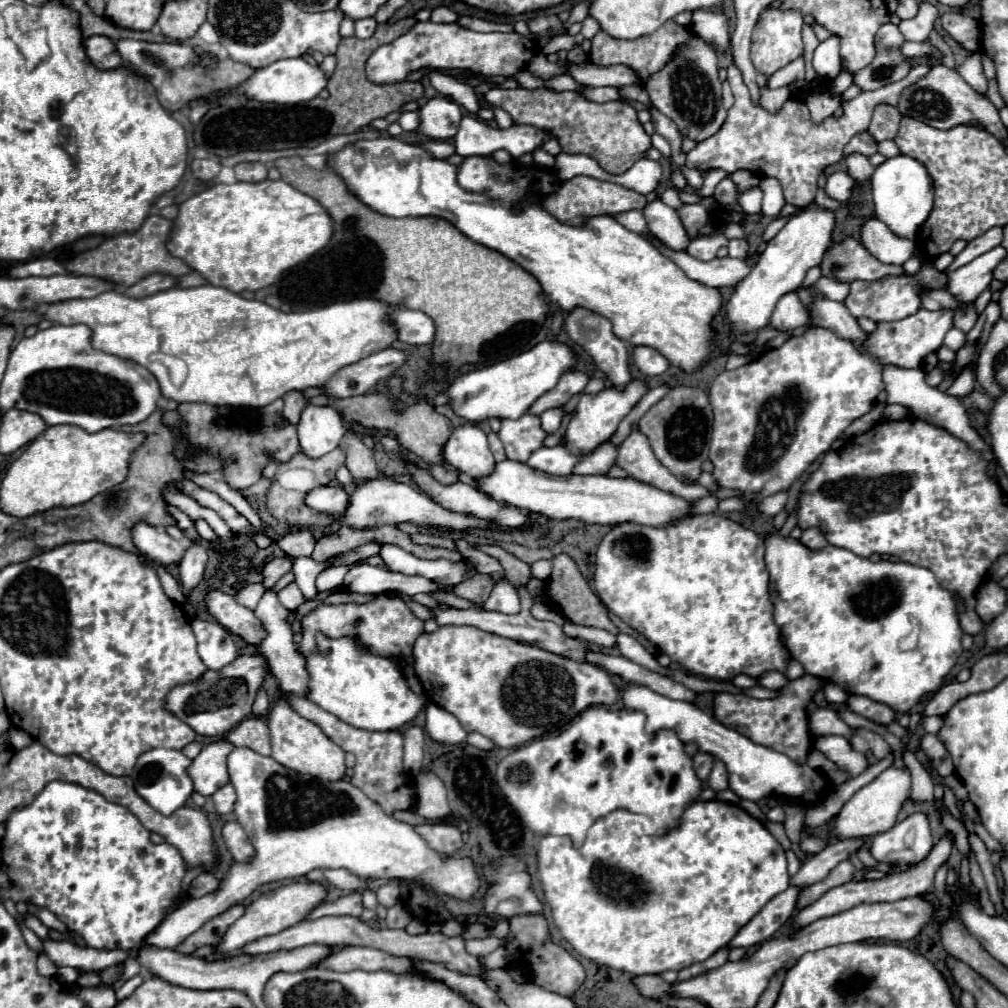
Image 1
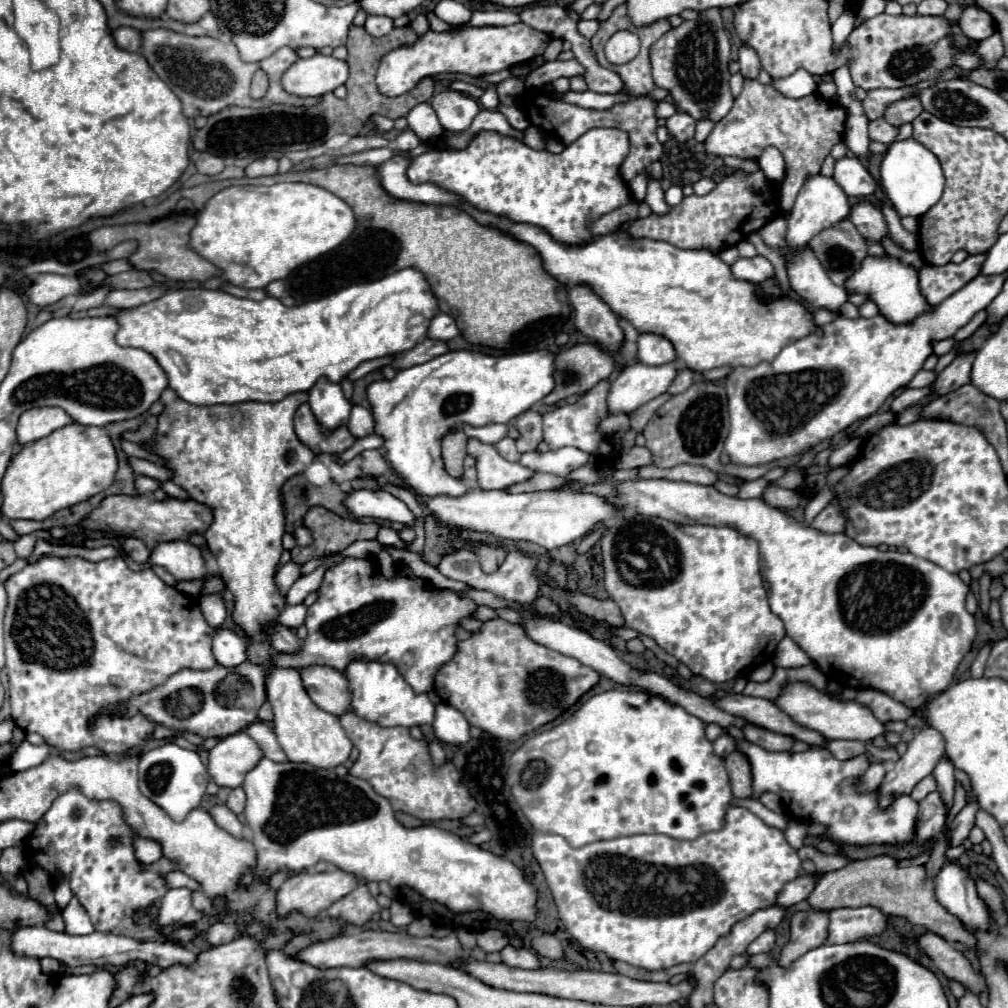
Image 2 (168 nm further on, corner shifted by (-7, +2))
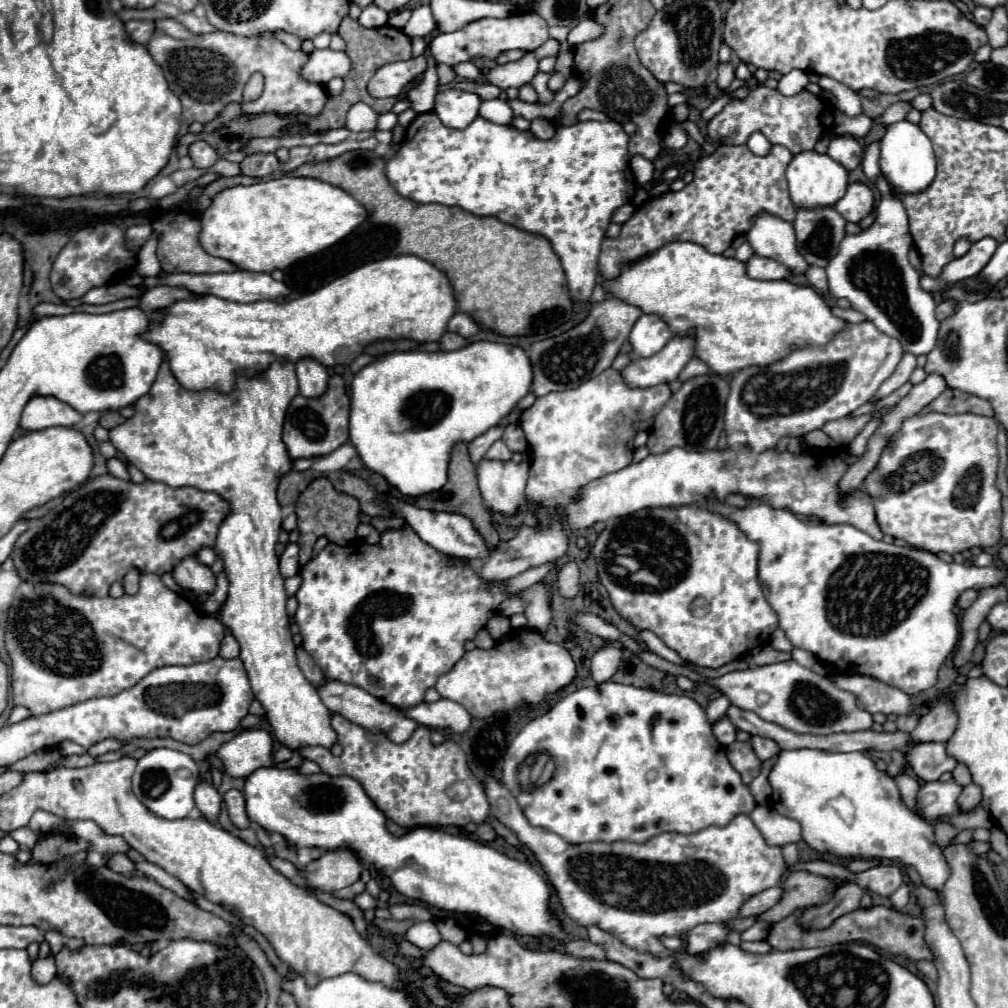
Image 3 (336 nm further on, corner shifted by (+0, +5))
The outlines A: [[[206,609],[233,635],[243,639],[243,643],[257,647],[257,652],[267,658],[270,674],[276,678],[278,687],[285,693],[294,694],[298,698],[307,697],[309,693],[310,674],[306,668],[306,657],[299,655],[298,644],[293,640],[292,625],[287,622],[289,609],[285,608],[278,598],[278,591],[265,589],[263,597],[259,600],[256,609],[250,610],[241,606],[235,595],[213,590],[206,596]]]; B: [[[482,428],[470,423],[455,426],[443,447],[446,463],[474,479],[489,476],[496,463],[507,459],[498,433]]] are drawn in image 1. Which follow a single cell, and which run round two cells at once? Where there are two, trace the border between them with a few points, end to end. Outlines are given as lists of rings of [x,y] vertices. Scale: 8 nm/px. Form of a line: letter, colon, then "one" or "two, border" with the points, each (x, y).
A: two, border (254, 610), (253, 612), (267, 633), (258, 647)
B: two, border (487, 430), (487, 444), (496, 462)

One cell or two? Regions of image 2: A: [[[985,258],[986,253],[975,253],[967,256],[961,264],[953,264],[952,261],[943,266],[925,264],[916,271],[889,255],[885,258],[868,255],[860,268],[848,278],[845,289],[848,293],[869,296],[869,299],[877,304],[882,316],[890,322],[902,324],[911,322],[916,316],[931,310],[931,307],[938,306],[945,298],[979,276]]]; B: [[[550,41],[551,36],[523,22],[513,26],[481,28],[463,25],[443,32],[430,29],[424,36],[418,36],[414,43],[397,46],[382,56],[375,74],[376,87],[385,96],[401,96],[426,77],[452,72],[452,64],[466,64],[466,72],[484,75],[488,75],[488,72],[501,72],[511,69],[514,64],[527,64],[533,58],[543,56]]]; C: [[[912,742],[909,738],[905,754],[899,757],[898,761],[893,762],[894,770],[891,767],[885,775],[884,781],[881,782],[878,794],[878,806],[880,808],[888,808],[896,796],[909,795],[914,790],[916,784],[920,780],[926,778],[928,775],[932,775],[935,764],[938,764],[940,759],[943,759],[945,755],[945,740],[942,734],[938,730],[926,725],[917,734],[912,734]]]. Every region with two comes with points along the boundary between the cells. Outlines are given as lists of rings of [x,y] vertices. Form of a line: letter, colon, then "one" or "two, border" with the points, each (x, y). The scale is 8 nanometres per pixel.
A: two, border (918, 271), (919, 291), (921, 296), (931, 306)
B: one
C: one

